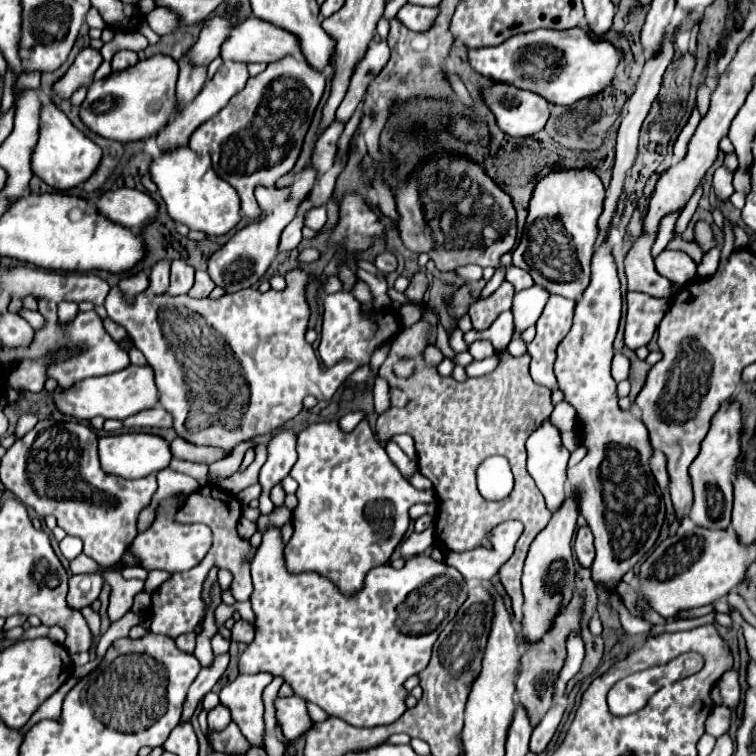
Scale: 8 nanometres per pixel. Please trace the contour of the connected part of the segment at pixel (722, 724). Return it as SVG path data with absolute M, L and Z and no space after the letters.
M717 686L711 692L714 701L714 709L712 709L705 723L705 733L708 733L716 739L728 731L731 722L731 711L729 708L720 704L720 693Z

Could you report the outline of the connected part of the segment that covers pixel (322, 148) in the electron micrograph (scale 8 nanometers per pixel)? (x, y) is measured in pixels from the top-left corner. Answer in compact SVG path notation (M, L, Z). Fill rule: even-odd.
M334 121L322 133L322 137L318 139L314 155L312 155L312 165L318 171L318 177L324 175L332 167L332 161L334 161L334 155L336 155L336 145L338 145L338 139L340 139L342 131L344 131L344 123L342 121Z

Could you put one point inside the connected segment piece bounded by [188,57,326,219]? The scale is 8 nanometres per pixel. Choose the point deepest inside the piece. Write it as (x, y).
(256, 138)

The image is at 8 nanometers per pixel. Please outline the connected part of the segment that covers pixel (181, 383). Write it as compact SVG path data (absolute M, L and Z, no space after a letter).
M294 267L286 273L286 289L282 291L270 289L260 293L256 287L248 287L236 293L226 293L220 299L192 299L190 295L160 295L150 299L146 293L140 293L132 307L124 303L120 289L114 287L110 289L104 307L108 317L126 329L135 347L144 353L148 363L152 363L160 405L172 413L176 433L196 445L212 445L232 451L238 443L270 433L296 417L308 395L314 395L318 401L330 401L342 383L360 367L355 361L341 361L330 369L320 369L312 345L304 339L310 319L310 305L306 299L310 279L310 271Z

